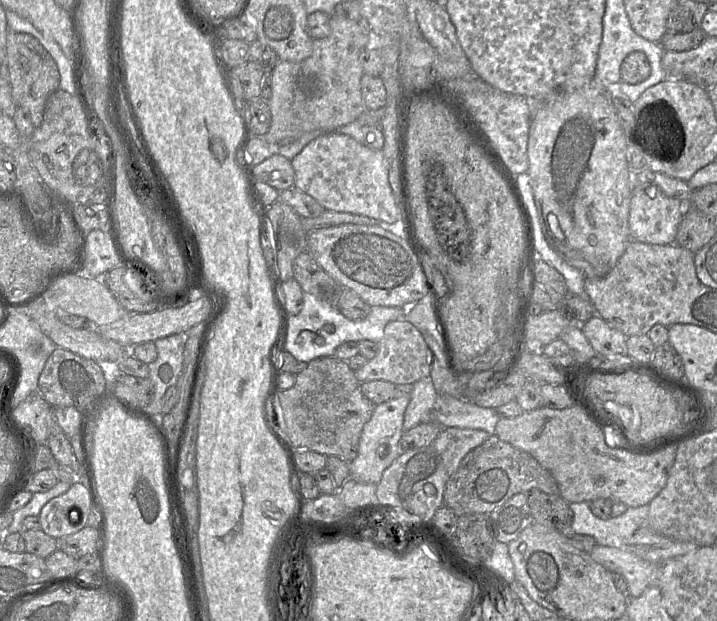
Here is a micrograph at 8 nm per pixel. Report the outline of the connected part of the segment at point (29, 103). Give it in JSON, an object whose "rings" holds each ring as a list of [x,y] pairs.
{"rings":[[[9,29],[6,37],[6,56],[13,100],[16,106],[29,112],[34,127],[38,128],[42,124],[49,96],[59,89],[58,67],[49,52],[35,37]]]}

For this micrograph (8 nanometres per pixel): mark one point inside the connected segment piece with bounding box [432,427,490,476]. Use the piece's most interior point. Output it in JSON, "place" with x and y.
{"place":[452,444]}

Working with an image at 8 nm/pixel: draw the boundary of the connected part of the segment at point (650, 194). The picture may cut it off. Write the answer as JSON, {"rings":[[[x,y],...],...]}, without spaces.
{"rings":[[[656,184],[635,186],[631,195],[629,211],[631,239],[649,244],[674,244],[685,207],[686,204],[679,199],[667,196]]]}

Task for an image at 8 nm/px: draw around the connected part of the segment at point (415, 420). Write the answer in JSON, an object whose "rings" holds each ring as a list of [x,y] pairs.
{"rings":[[[430,377],[422,378],[410,386],[410,401],[405,410],[404,432],[429,420],[437,399],[437,391]]]}

